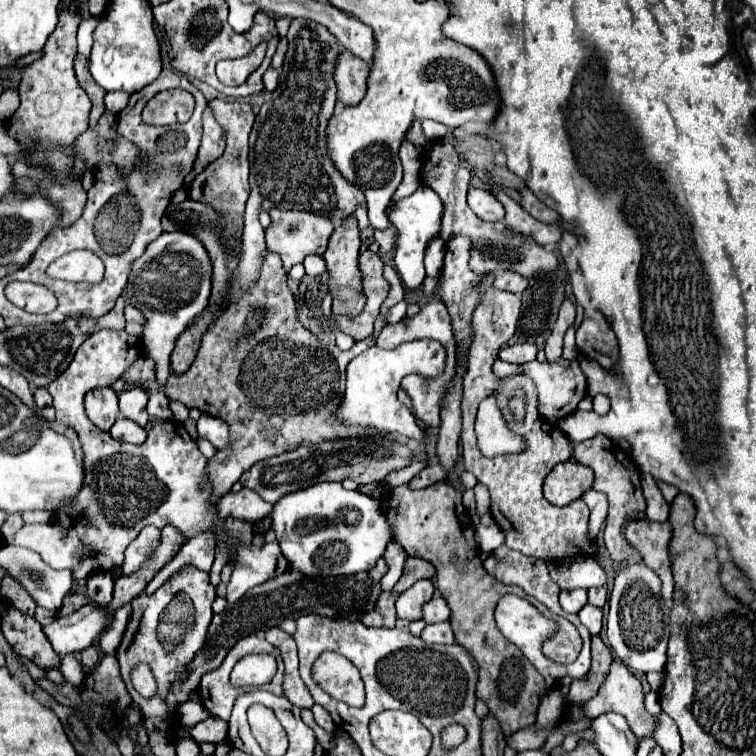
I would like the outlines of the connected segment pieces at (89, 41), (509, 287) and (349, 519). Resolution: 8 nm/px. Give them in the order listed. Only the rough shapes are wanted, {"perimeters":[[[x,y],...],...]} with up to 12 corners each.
{"perimeters":[[[99,19],[83,21],[77,43],[85,59],[91,55],[93,31]],[[515,271],[495,277],[493,287],[523,293],[527,279]],[[315,483],[273,505],[305,575],[369,571],[393,539],[381,503]]]}

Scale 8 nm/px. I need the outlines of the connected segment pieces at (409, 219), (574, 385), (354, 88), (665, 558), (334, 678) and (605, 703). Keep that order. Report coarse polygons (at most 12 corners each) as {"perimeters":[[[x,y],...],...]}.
{"perimeters":[[[421,185],[397,201],[397,273],[403,289],[425,279],[423,255],[439,237],[443,203]],[[577,359],[529,361],[539,411],[559,421],[577,409],[585,375]],[[351,51],[337,59],[337,97],[357,105],[367,89],[369,65]],[[627,521],[625,539],[661,579],[673,599],[671,525]],[[339,653],[313,663],[315,683],[351,707],[365,703],[359,671]],[[613,661],[591,701],[567,703],[569,721],[621,713],[639,739],[655,717],[643,707],[641,681]]]}

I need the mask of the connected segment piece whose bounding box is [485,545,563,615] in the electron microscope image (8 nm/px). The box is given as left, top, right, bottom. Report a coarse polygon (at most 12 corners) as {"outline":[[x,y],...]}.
{"outline":[[505,545],[485,569],[505,585],[517,585],[555,615],[559,585],[547,563]]}

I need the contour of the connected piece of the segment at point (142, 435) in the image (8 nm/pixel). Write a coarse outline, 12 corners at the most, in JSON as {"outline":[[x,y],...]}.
{"outline":[[117,419],[109,435],[113,439],[141,445],[145,429],[129,419]]}

